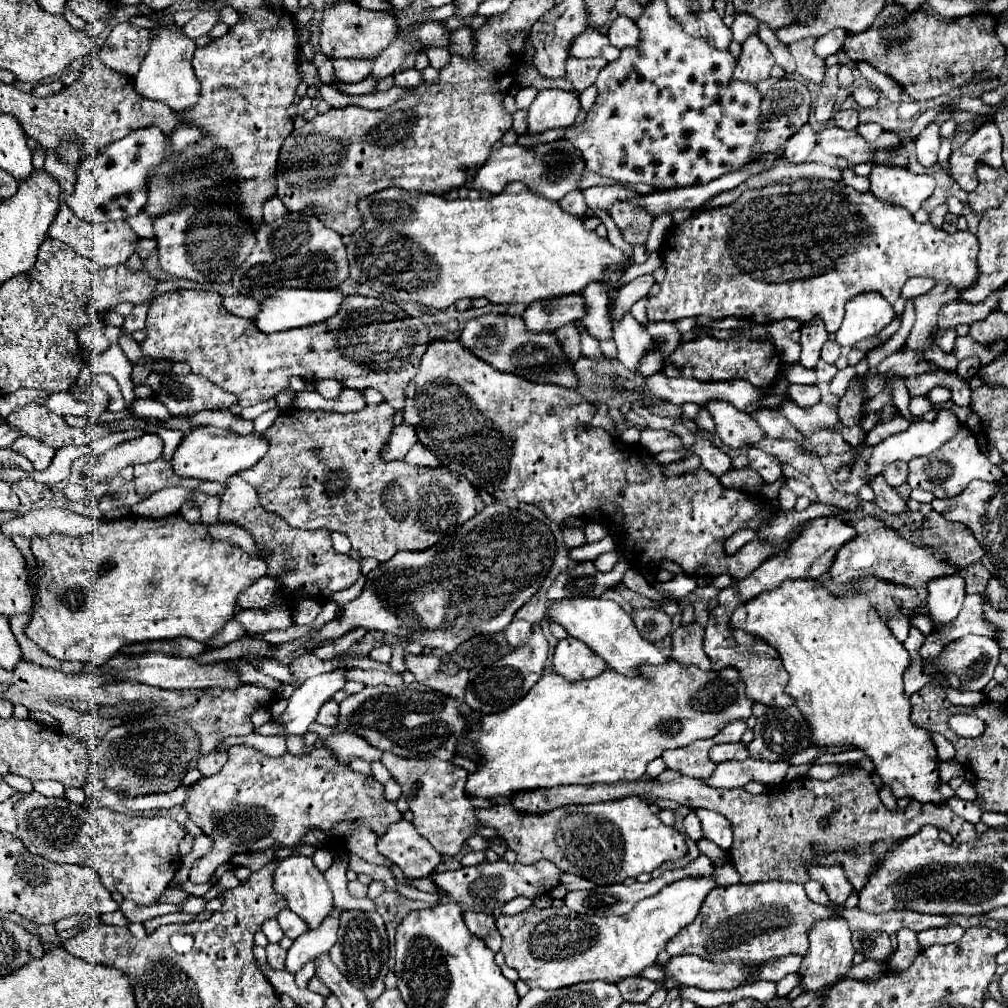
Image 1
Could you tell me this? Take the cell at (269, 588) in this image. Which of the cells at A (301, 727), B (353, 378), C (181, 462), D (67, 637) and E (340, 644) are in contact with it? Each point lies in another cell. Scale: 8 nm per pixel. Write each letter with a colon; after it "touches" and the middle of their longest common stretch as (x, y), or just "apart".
A: apart
B: apart
C: apart
D: touches (246, 589)
E: apart

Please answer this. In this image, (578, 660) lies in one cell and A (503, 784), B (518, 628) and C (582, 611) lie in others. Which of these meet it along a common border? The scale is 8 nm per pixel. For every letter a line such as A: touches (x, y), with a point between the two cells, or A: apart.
A: touches (579, 679)
B: apart
C: touches (590, 649)

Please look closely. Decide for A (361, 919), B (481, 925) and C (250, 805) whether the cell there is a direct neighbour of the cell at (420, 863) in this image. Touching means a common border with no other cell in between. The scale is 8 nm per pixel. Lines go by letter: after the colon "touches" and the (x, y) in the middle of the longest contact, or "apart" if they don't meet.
A: apart
B: apart
C: touches (389, 825)

